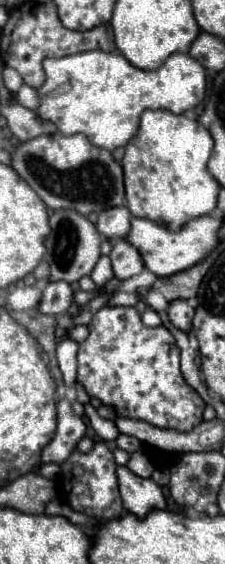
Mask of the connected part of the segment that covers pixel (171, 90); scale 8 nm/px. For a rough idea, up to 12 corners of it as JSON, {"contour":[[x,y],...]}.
{"contour":[[119,52],[43,62],[41,120],[125,146],[147,108],[183,114],[205,68],[175,52],[139,70]]}

